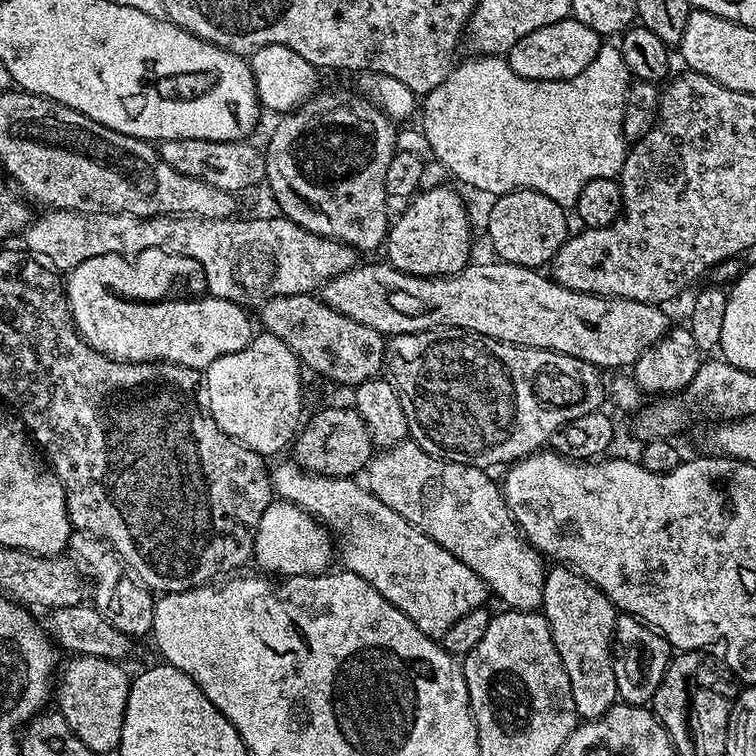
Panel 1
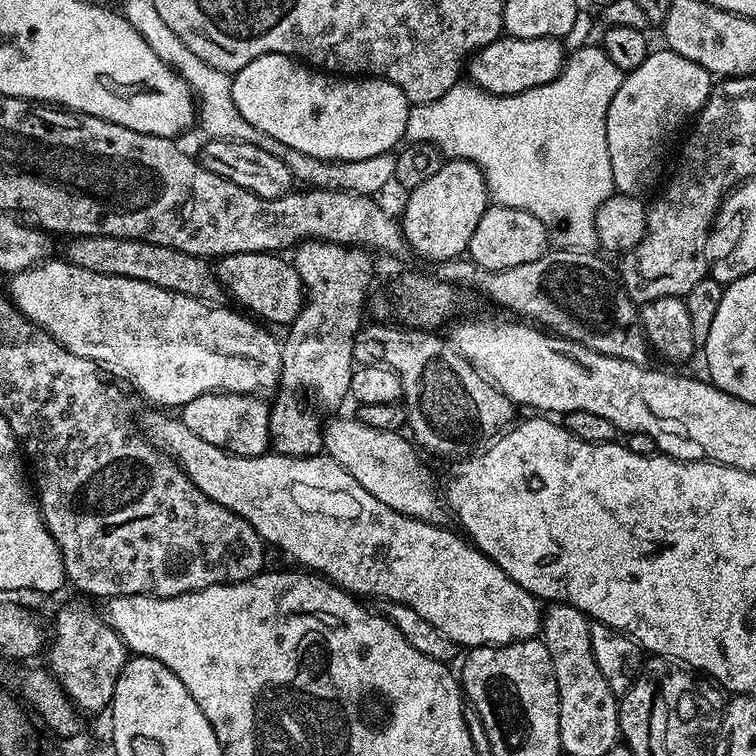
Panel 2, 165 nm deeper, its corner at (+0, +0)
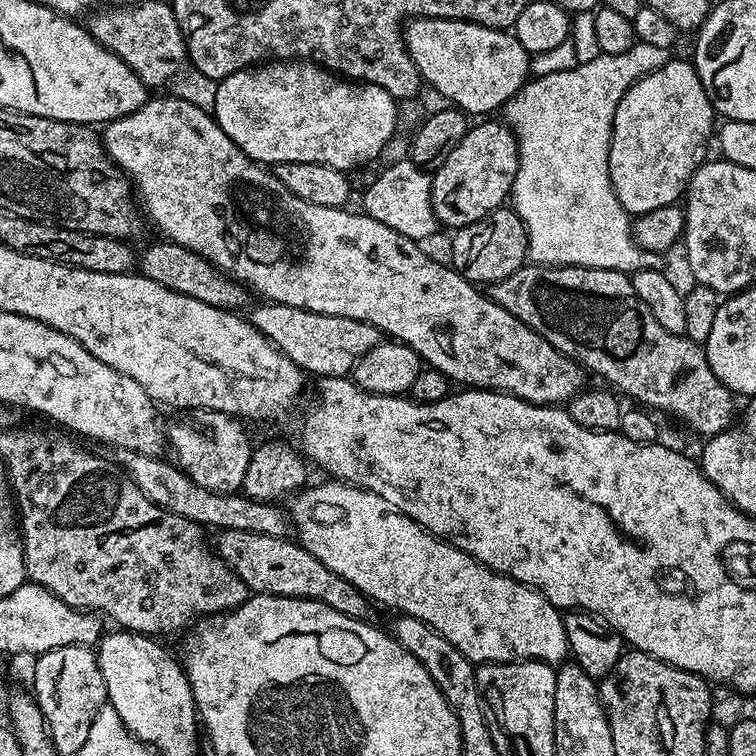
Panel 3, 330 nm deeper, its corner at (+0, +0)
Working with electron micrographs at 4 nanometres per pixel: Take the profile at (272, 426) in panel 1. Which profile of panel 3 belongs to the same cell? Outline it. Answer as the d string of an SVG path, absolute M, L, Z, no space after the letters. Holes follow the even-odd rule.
M190 408L173 416L176 417L166 424L166 444L176 455L174 460L181 471L195 484L211 492L239 493L254 447L253 441L248 441L245 425L235 416L209 408Z

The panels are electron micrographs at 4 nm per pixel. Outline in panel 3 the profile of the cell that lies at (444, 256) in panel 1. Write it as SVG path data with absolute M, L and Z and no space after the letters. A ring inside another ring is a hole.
M484 118L473 123L468 129L466 138L458 142L458 146L432 173L432 189L430 190L430 202L434 206L437 225L444 224L449 230L465 228L490 214L496 208L505 207L506 201L512 195L514 178L518 174L518 146L516 136L507 124L496 118Z

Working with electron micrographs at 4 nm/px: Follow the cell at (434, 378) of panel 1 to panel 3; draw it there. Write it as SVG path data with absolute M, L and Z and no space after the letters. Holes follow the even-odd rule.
M260 302L260 305L256 309L254 308L251 309L251 312L253 312L252 316L250 315L250 323L283 356L290 358L290 362L297 364L306 374L312 375L313 372L316 378L325 376L347 377L351 373L353 364L358 362L358 358L362 358L362 354L374 350L374 346L382 343L382 334L378 330L378 326L370 326L370 322L358 322L354 318L342 318L341 316L331 316L321 312L311 312L305 308L295 308L294 306L286 306L275 302Z

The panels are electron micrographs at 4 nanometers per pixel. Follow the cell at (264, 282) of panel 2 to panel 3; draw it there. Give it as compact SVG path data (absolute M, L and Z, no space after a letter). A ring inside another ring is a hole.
M161 239L160 244L152 244L145 252L138 256L139 275L150 278L178 294L186 294L190 298L198 298L198 302L206 302L215 308L227 308L229 310L247 309L250 292L245 285L233 280L219 268L215 268L209 260L194 254L186 246L178 246L171 240Z

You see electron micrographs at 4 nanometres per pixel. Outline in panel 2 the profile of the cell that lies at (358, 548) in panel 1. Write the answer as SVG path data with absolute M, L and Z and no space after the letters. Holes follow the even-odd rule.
M164 410L152 411L156 412L146 413L140 424L138 420L142 435L172 457L206 498L246 518L246 522L258 530L265 545L281 548L300 563L297 565L327 578L336 587L357 597L381 596L381 601L411 606L430 622L430 626L438 626L446 638L464 650L481 648L484 644L530 640L541 631L542 608L536 597L509 578L495 560L482 555L475 544L445 526L415 520L398 510L390 510L386 502L378 502L370 490L358 486L352 475L338 466L331 456L235 456L233 452L224 452L214 446L214 442L206 442L206 438L198 438L190 426L182 423L179 415Z

